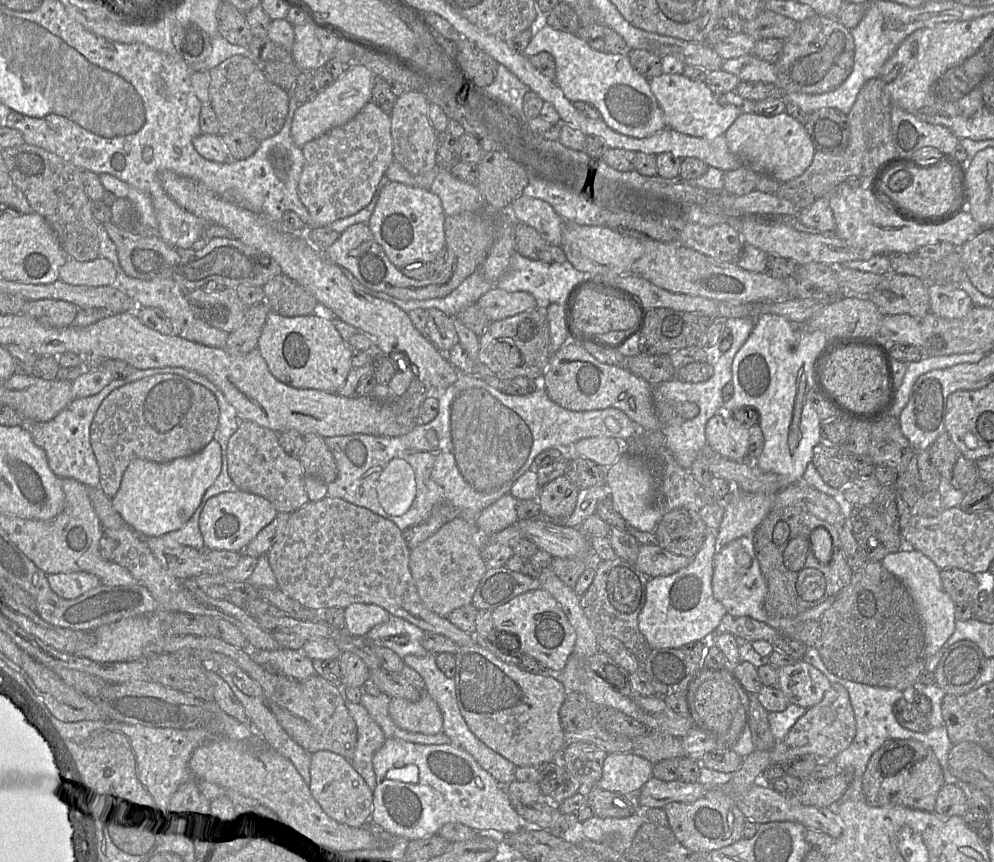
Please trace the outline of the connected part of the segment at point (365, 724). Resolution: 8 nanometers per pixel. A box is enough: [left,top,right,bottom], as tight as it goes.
[345,693,451,791]

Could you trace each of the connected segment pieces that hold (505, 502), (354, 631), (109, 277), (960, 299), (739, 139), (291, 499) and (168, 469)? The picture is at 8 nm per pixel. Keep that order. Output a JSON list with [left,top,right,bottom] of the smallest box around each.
[[475,493,518,535],[345,603,390,637],[62,257,116,286],[928,283,974,319],[724,111,816,183],[227,421,310,513],[112,439,222,537]]

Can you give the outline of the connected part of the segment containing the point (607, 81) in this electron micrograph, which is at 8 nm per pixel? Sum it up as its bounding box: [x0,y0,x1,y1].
[523,13,666,138]

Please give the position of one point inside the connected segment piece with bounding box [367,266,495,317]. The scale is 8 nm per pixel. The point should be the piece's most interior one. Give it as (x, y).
(473, 287)

